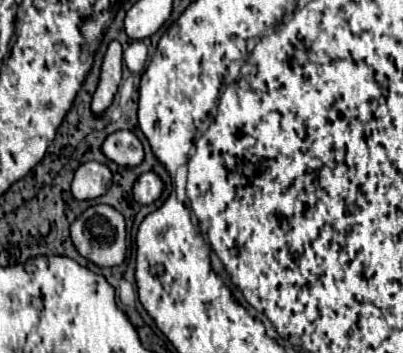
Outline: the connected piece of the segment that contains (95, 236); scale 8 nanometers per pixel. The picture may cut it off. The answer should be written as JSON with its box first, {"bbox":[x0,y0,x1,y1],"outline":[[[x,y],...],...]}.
{"bbox":[70,204,126,268],"outline":[[[94,204],[88,210],[84,210],[80,214],[80,218],[74,220],[74,224],[70,226],[70,238],[72,238],[72,244],[76,246],[78,254],[84,256],[86,260],[94,262],[96,266],[112,268],[112,266],[120,266],[124,262],[126,222],[124,222],[124,216],[108,204]]]}

